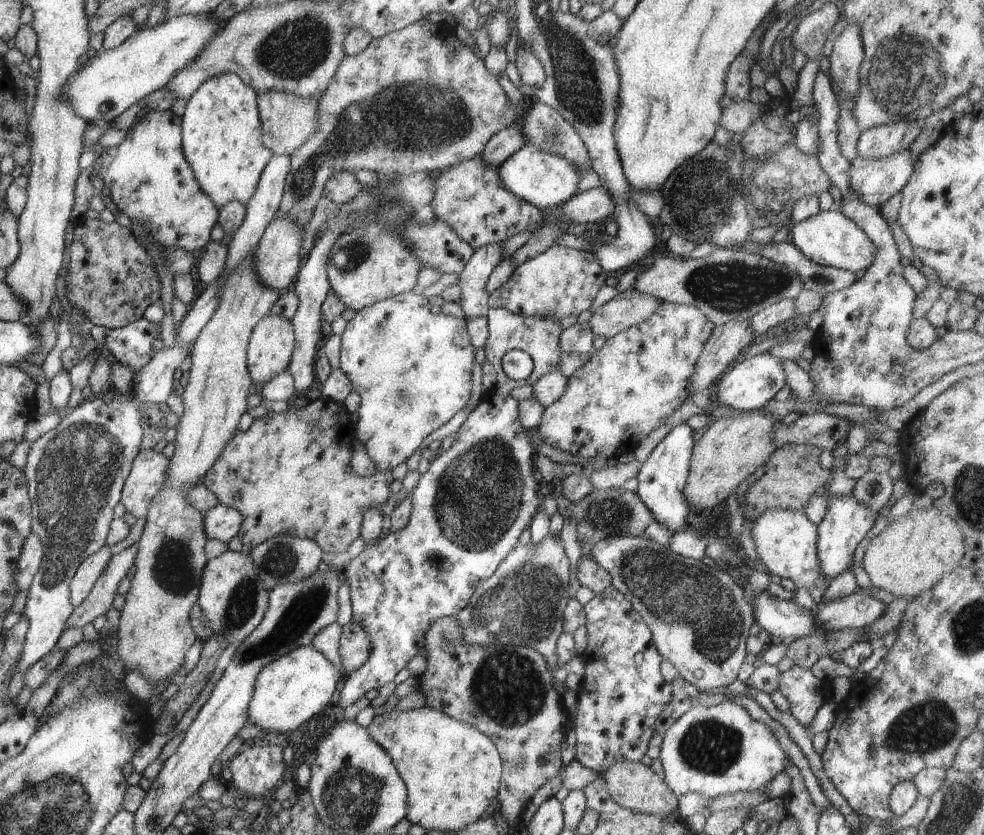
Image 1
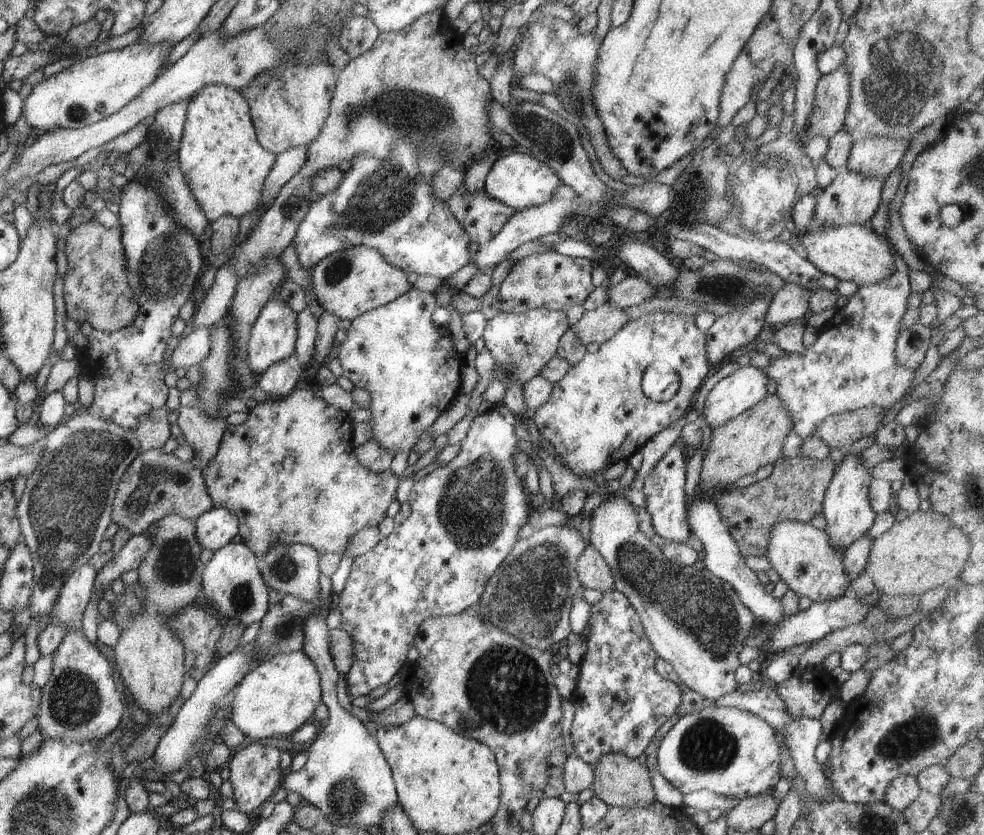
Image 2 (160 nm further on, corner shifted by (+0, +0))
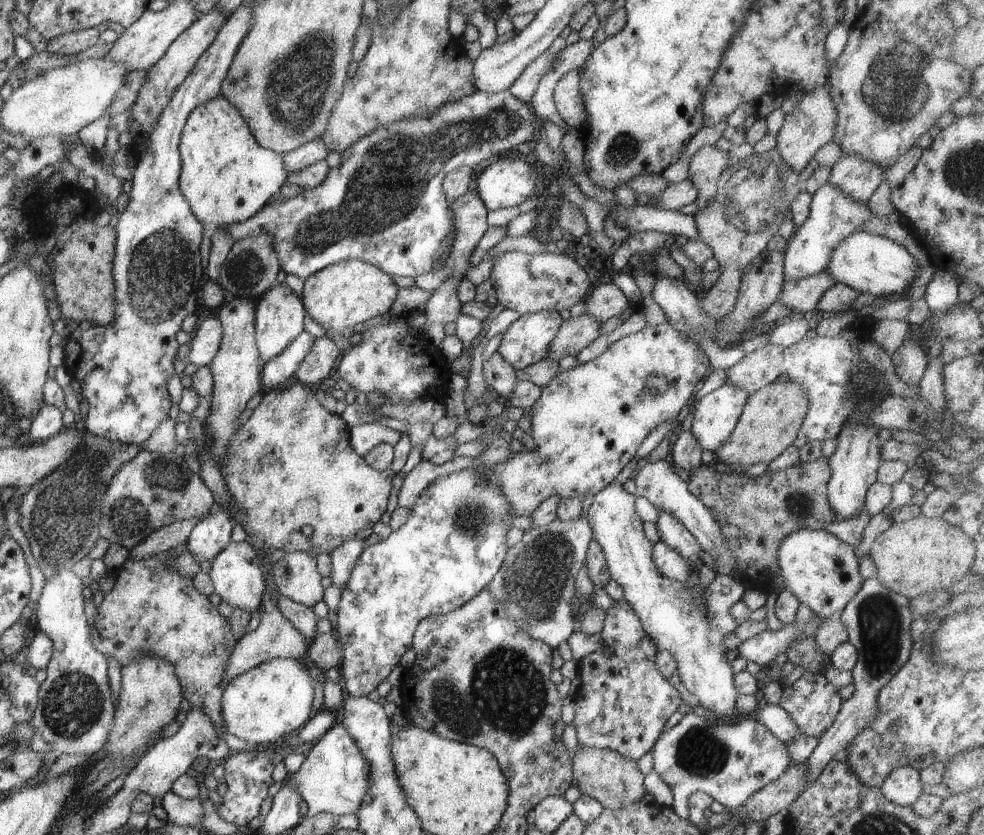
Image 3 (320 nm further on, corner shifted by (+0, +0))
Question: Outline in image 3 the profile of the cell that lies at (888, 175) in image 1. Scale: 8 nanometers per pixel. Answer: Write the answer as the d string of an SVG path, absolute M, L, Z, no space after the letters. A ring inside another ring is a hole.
M827 183L820 186L812 195L808 219L796 232L793 232L783 250L784 279L801 280L824 270L836 244L857 232L871 216L874 214L868 204L860 204L860 200L854 200L852 196L844 194L840 188L836 188L832 184Z

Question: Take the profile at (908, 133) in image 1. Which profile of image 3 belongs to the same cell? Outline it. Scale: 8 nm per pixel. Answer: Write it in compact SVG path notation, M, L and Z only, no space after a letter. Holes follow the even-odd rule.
M846 154L831 167L828 183L854 200L860 200L860 204L867 204L884 175L882 166L864 160L864 156Z

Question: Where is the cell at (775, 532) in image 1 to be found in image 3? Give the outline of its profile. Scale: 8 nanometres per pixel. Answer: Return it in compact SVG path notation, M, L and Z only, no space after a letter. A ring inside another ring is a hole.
M801 529L790 532L778 546L778 570L784 586L816 616L840 619L846 604L865 582L860 576L859 560L850 544L824 530Z

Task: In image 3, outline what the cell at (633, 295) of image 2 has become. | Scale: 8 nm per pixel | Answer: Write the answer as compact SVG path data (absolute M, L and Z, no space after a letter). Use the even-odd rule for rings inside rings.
M612 282L594 284L584 301L586 313L598 318L598 322L602 323L610 318L618 317L631 306L631 302L626 299L624 292Z

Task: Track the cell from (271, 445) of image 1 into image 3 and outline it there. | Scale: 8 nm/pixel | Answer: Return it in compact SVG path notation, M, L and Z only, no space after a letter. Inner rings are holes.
M291 382L284 388L275 388L263 391L263 398L260 404L253 410L252 415L244 424L240 425L238 431L231 440L231 447L228 449L227 456L224 456L222 464L219 465L220 473L226 482L226 488L232 496L231 517L244 531L246 531L246 542L252 546L261 559L266 559L275 550L284 550L286 553L301 551L310 554L310 556L319 556L323 553L330 554L336 548L342 546L344 542L354 539L359 530L373 528L381 520L381 517L387 512L387 506L390 493L392 492L392 483L395 473L392 470L378 472L370 468L362 457L358 456L352 449L349 442L349 427L340 415L330 413L325 409L317 399L316 390L298 382Z

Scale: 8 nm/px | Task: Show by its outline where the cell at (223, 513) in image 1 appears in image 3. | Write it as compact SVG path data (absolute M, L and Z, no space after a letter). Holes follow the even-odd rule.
M213 506L211 512L200 522L196 522L196 526L190 532L186 540L188 549L195 554L199 562L215 560L231 543L232 529L235 525L230 513L224 512L220 506Z

